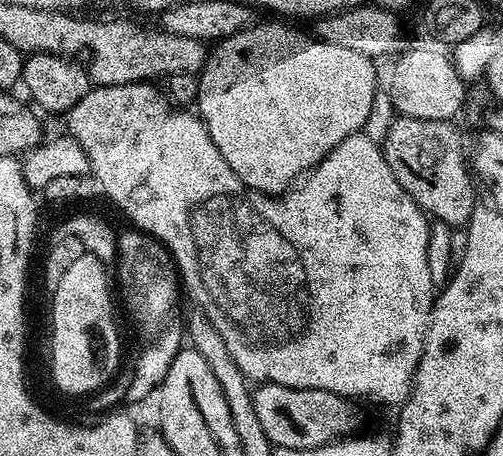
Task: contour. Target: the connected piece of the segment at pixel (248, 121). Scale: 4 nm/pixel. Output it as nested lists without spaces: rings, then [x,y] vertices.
[[[271,18],[268,24],[256,22],[250,28],[241,30],[229,38],[218,41],[210,49],[205,66],[198,75],[199,98],[197,101],[197,112],[203,121],[203,125],[209,130],[217,150],[221,150],[221,158],[225,158],[225,162],[229,162],[233,174],[237,174],[237,178],[241,182],[245,182],[245,186],[273,197],[286,192],[300,177],[310,172],[316,164],[323,161],[336,146],[341,142],[345,142],[345,138],[363,132],[363,127],[369,118],[369,110],[373,107],[373,98],[377,91],[377,85],[375,85],[376,61],[372,57],[365,54],[357,54],[353,50],[345,50],[341,46],[333,46],[329,42],[320,40],[311,34],[306,36],[305,33],[298,32],[297,29],[290,28],[287,24],[291,25],[290,23],[280,22],[278,19]]]

